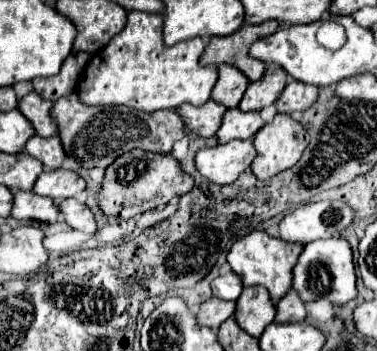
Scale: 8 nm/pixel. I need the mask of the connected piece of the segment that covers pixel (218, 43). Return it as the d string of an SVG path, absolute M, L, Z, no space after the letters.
M265 21L263 25L243 25L239 31L227 35L227 37L211 37L209 45L205 47L201 55L201 65L221 65L221 63L231 63L239 67L249 81L255 81L263 77L263 69L267 67L263 61L255 61L249 55L251 43L275 33L283 25L279 21Z

